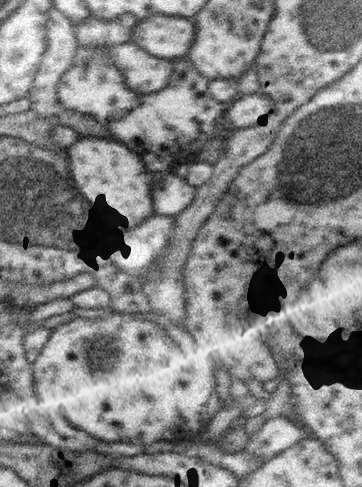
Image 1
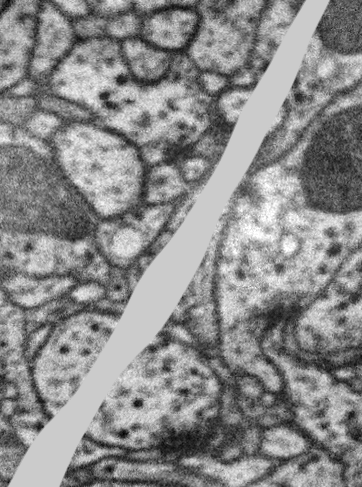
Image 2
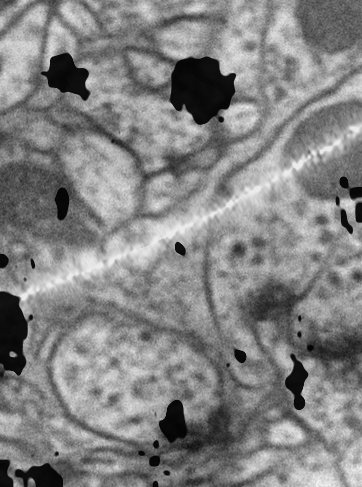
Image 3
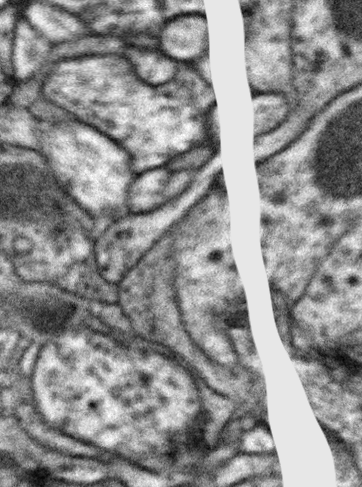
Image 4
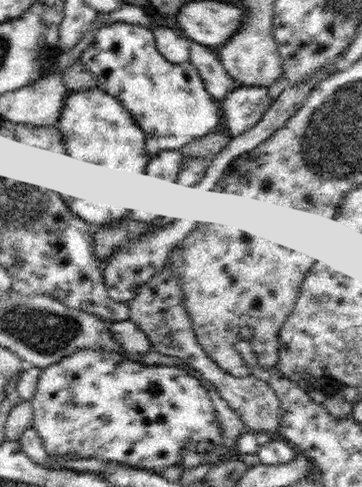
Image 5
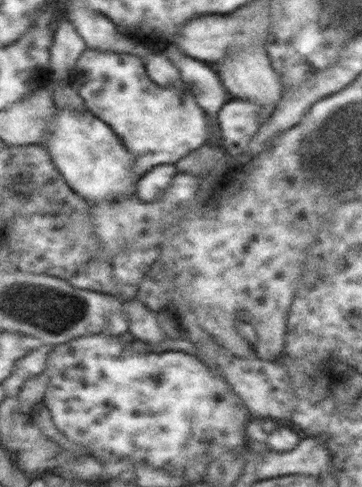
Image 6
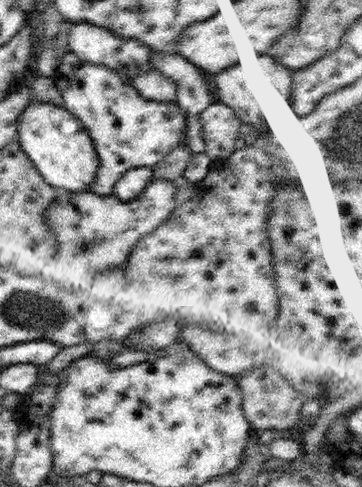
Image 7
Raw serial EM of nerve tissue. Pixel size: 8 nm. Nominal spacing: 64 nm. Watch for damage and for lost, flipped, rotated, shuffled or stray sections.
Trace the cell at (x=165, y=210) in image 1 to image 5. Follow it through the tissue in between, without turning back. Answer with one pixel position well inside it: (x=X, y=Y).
(x=162, y=172)

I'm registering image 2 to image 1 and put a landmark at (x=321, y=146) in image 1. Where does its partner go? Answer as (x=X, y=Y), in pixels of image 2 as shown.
(x=345, y=151)

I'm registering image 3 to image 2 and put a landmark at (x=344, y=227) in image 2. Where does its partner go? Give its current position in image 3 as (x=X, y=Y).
(x=335, y=213)

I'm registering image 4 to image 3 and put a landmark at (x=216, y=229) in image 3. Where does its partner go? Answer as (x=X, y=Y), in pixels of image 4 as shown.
(x=192, y=239)

